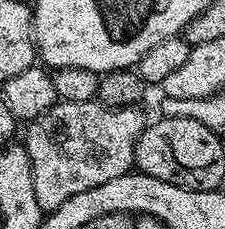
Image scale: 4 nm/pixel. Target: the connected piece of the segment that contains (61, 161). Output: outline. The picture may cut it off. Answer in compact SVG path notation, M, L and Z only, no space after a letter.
M97 99L88 102L63 100L40 114L40 118L25 125L24 147L32 166L32 190L36 192L36 202L42 207L43 213L55 212L64 206L64 202L68 202L68 198L76 198L76 194L84 194L84 190L104 186L104 182L125 176L134 168L134 147L148 123L147 117L142 117L142 110L138 106L105 108Z

